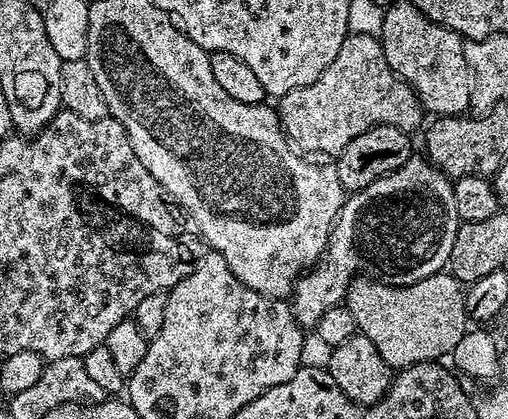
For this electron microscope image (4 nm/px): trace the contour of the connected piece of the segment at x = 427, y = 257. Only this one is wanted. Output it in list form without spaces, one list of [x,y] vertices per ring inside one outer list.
[[[413,156],[406,160],[406,164],[402,164],[402,168],[345,197],[344,206],[328,237],[324,255],[296,281],[296,287],[291,292],[290,305],[297,325],[314,328],[324,312],[345,301],[348,286],[357,276],[378,276],[379,281],[392,286],[410,286],[443,271],[447,267],[450,248],[454,248],[454,236],[461,224],[458,208],[454,208],[452,183],[453,179],[439,166],[433,166],[427,157]]]

